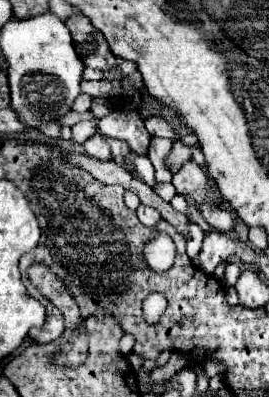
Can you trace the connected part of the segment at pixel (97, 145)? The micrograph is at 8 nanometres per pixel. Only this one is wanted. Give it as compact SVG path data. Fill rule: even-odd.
M93 135L91 139L87 139L85 143L83 143L83 149L85 149L85 153L89 155L89 157L93 157L93 159L99 159L99 161L111 161L111 149L109 149L109 145L105 143L105 139L103 139L103 135Z

